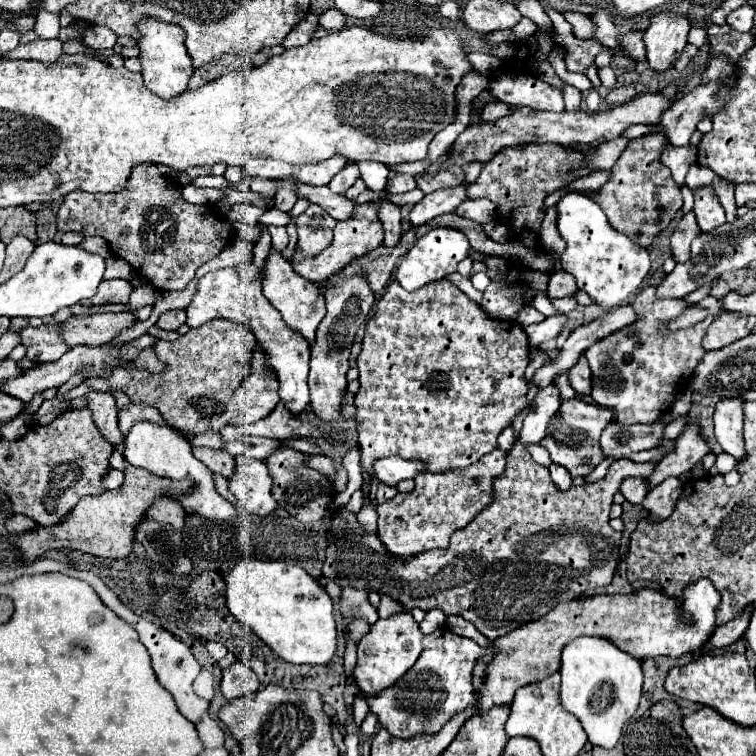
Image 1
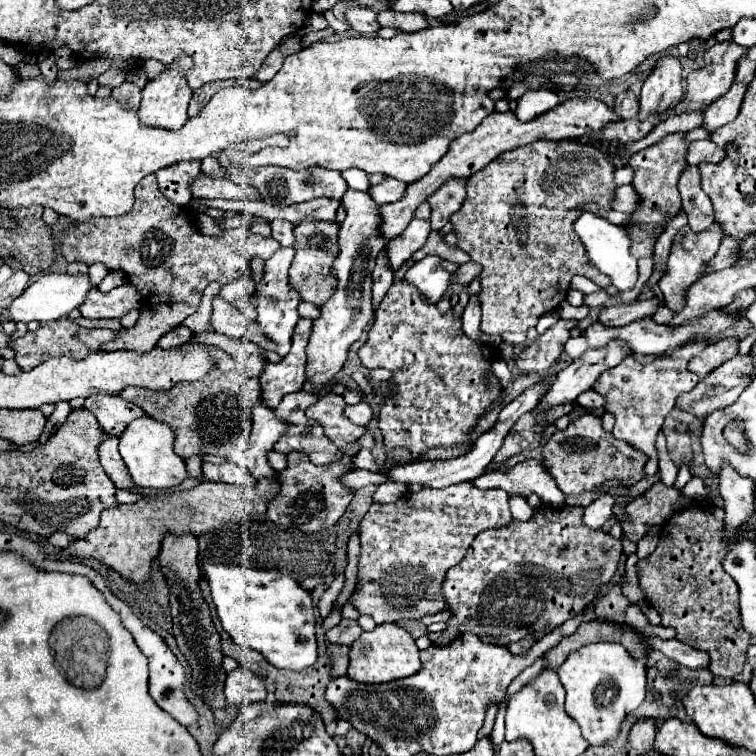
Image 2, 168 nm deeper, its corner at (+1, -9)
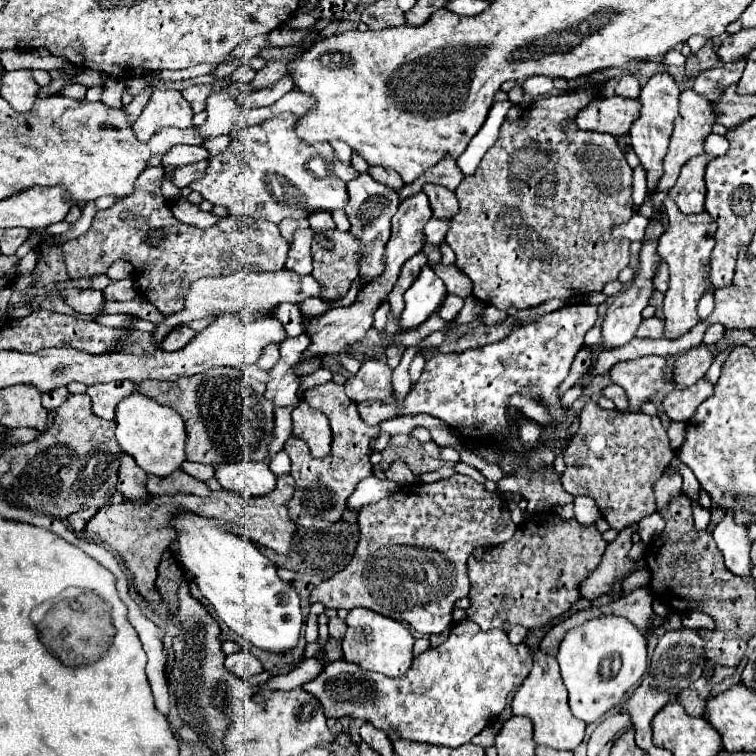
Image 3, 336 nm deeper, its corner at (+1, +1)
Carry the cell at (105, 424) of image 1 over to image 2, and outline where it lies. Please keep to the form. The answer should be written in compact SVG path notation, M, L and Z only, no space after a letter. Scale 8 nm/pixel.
M102 431L102 443L98 445L98 459L118 489L130 489L134 483L118 453L118 443L120 443L118 437L106 435L106 431Z

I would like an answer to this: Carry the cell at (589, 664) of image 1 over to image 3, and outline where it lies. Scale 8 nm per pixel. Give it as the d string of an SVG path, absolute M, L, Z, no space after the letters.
M624 617L592 619L566 633L556 659L568 689L572 713L584 723L592 723L600 719L608 709L616 707L628 689L632 689L646 673L646 635Z

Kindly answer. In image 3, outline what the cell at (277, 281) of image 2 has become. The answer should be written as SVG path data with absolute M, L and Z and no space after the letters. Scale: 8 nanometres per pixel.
M302 229L294 233L294 243L288 253L286 269L294 269L300 275L312 273L312 239L314 239L312 229Z

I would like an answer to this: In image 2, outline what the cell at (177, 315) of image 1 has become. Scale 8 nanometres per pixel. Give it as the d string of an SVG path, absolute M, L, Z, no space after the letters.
M176 327L174 331L168 331L166 335L162 335L162 339L158 341L158 347L160 349L174 349L174 347L180 347L184 345L188 339L190 339L192 331L186 329L186 327Z

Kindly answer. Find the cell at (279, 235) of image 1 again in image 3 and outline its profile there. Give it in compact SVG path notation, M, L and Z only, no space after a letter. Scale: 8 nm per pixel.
M278 113L260 125L238 133L228 149L210 159L210 165L198 181L190 183L212 205L222 205L230 215L262 217L272 223L282 219L306 219L316 211L344 209L348 201L346 183L360 175L352 165L342 163L330 143L302 145L294 129L292 113Z

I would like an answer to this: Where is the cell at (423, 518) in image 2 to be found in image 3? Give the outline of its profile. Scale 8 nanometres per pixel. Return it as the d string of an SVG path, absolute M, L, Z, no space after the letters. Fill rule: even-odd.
M458 473L432 485L422 485L422 483L406 485L398 493L382 501L362 507L358 515L358 525L360 525L360 541L352 563L334 577L314 587L310 595L310 603L320 601L328 609L366 607L384 617L408 623L414 631L422 635L440 635L454 623L452 611L456 601L468 597L470 593L468 557L474 555L476 559L482 559L486 547L494 547L508 541L516 531L506 501L500 499L496 493L486 491L482 483L476 483L472 477ZM404 547L430 551L430 555L420 555L420 553L412 555L408 551L404 555Z

